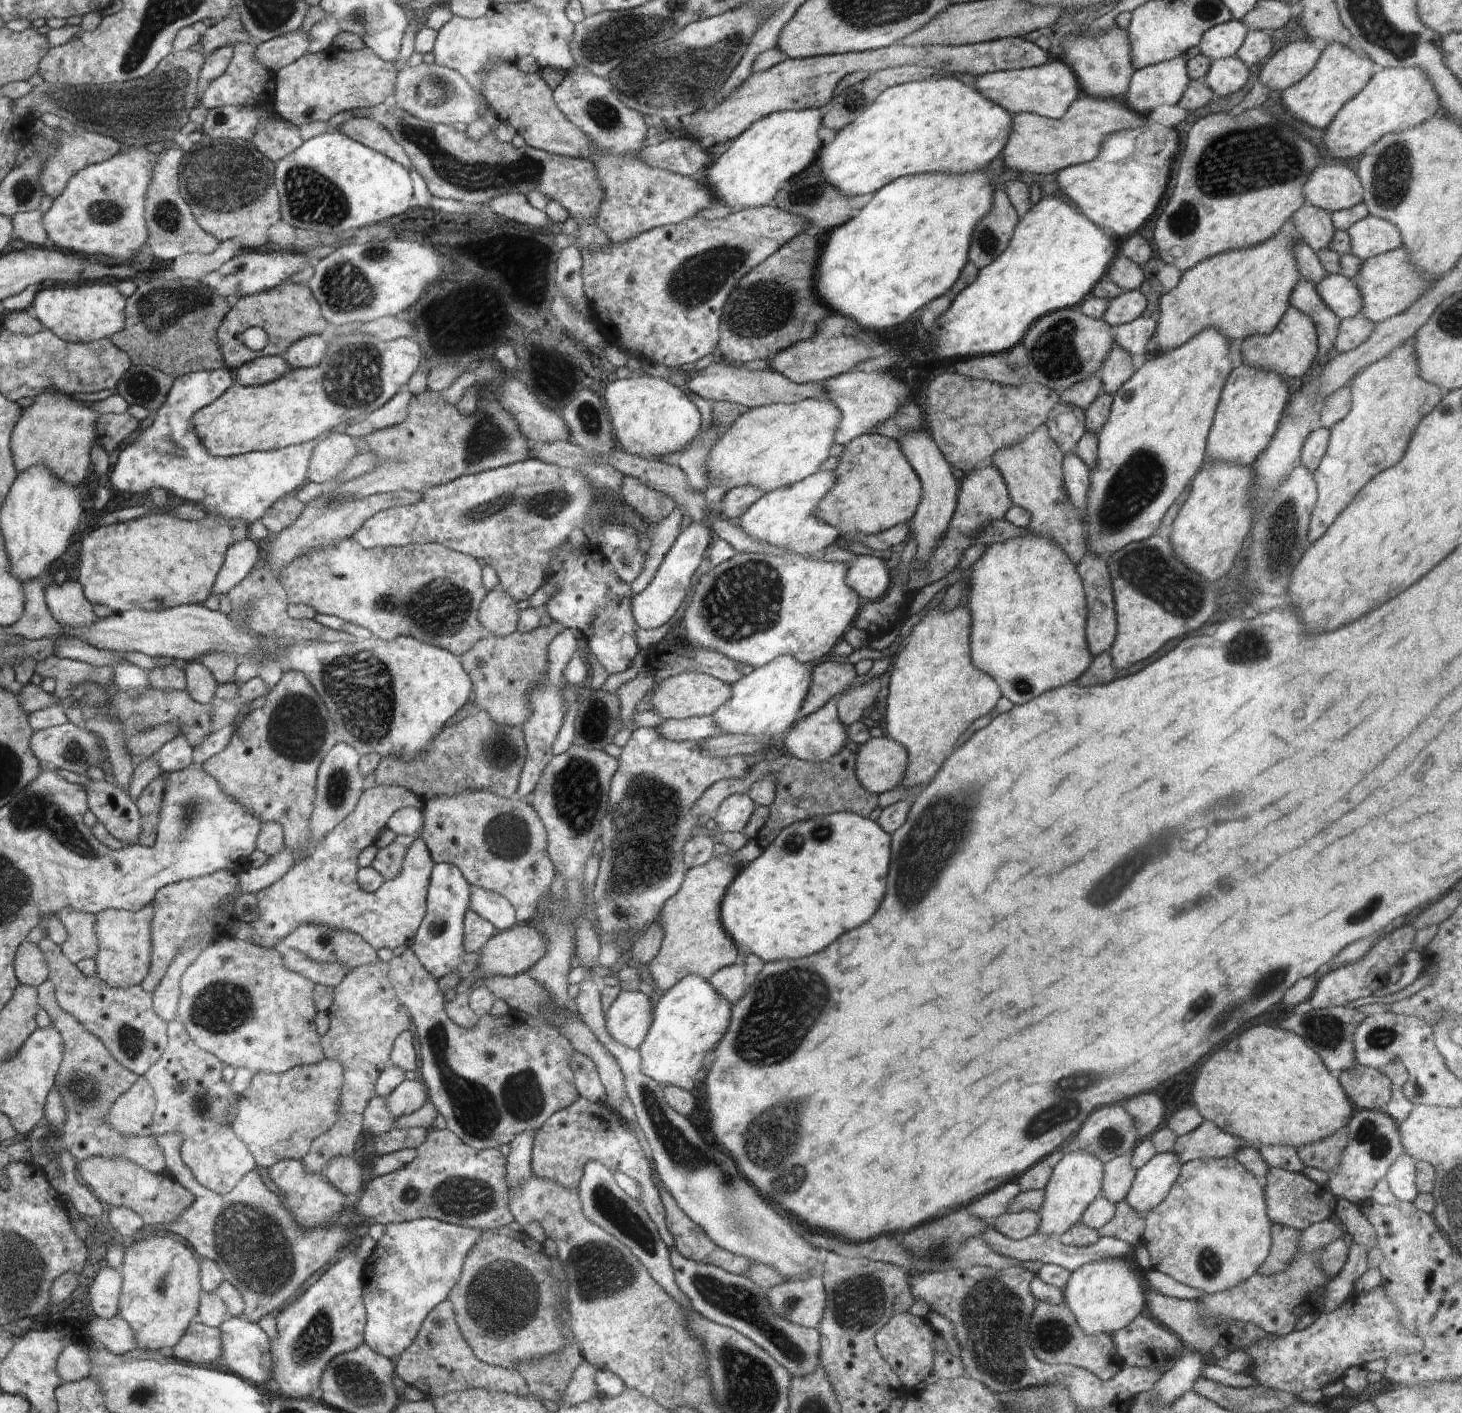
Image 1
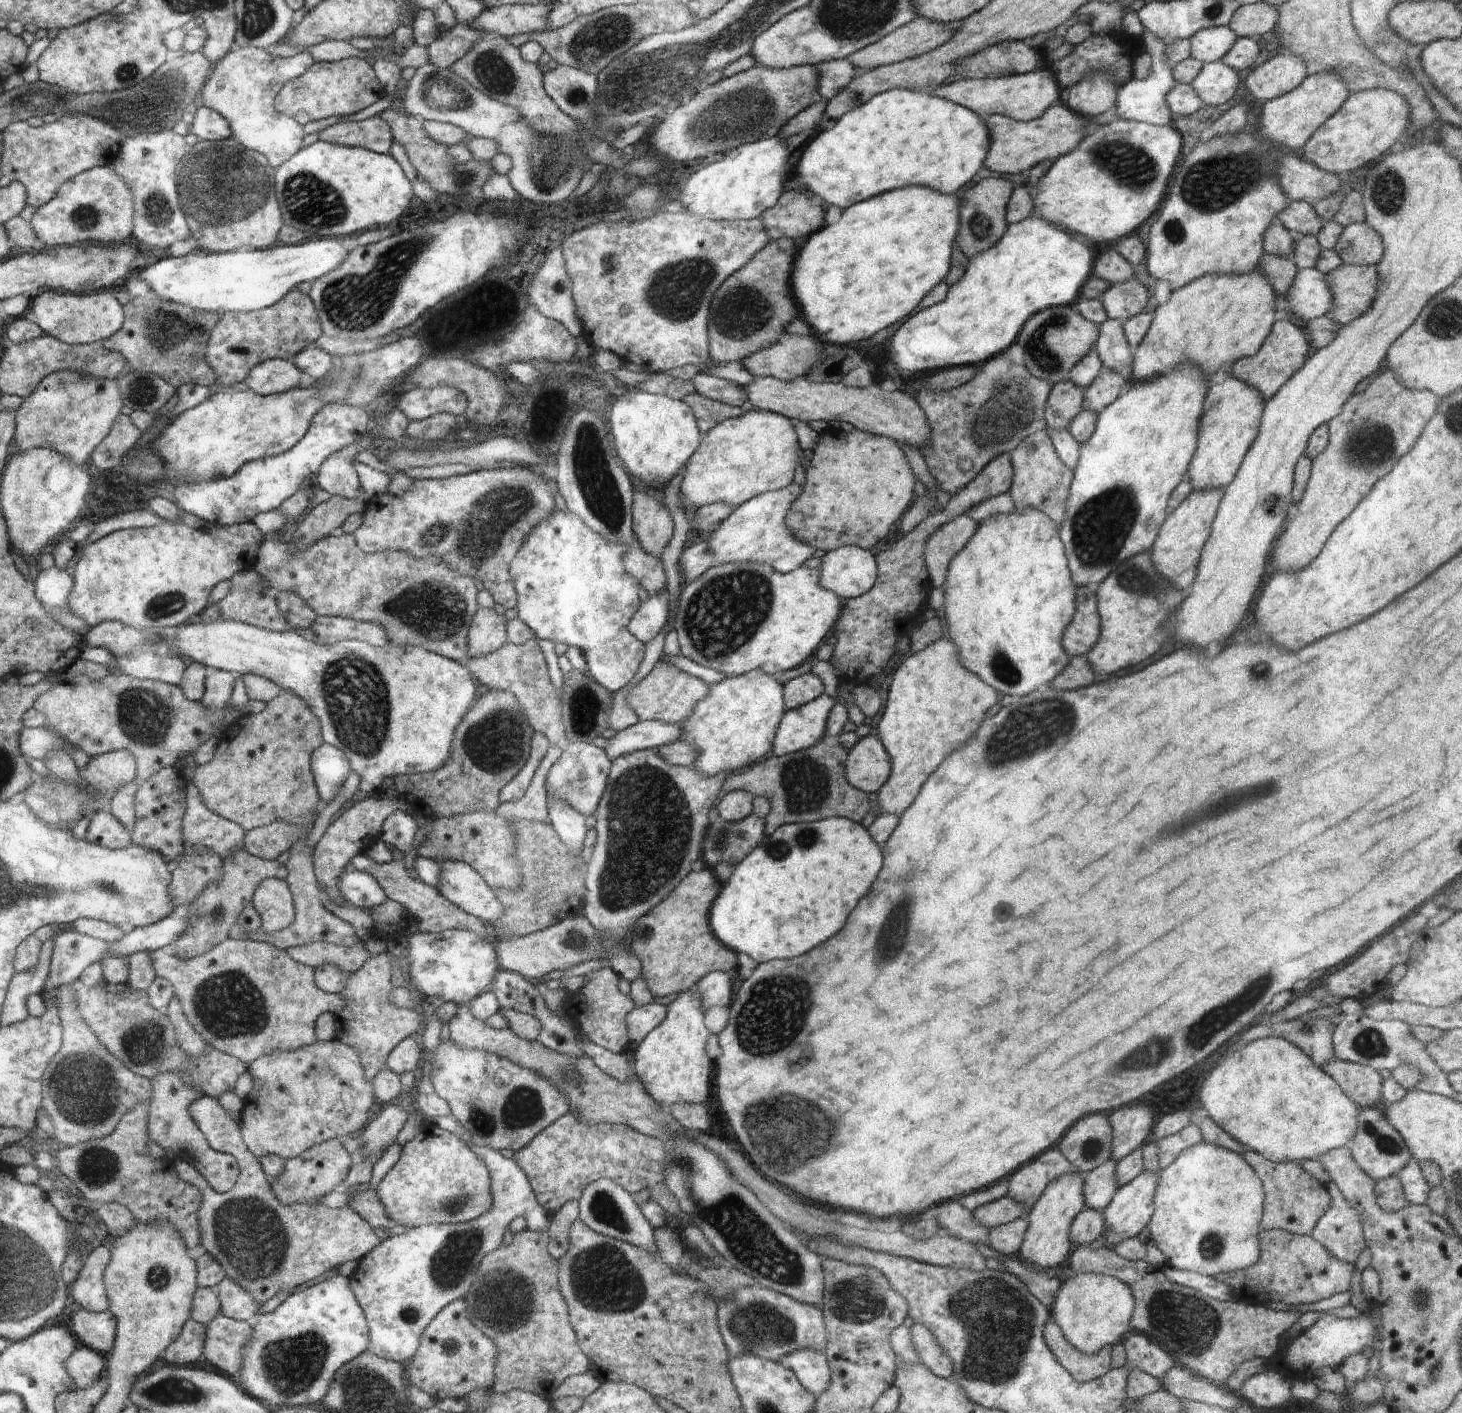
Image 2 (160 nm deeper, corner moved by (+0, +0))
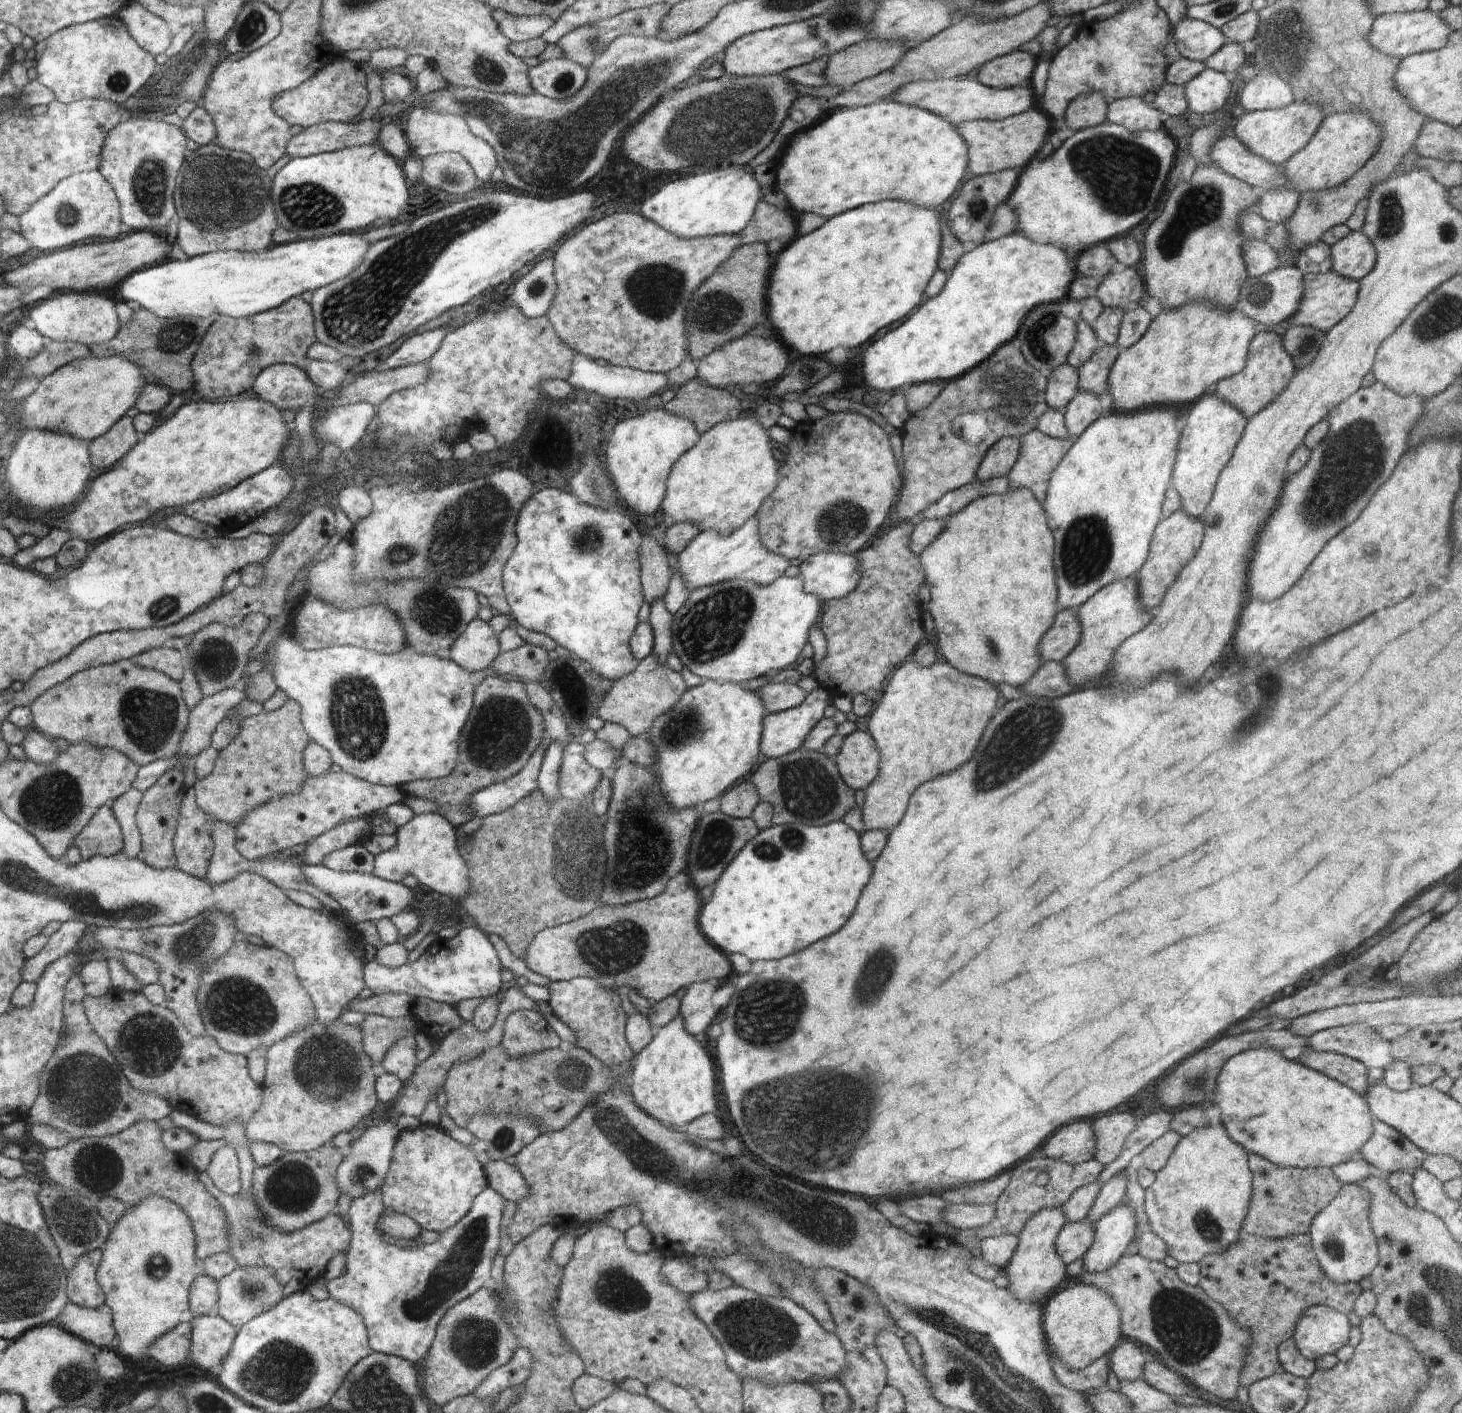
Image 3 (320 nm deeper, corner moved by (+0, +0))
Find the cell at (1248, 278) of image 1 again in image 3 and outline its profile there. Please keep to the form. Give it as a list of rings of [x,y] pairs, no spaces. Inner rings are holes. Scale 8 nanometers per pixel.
[[[1188,303],[1179,309],[1162,310],[1144,336],[1123,349],[1111,366],[1107,392],[1112,396],[1112,412],[1184,406],[1200,400],[1212,384],[1244,370],[1250,341],[1260,329],[1237,308],[1221,311],[1211,303]]]

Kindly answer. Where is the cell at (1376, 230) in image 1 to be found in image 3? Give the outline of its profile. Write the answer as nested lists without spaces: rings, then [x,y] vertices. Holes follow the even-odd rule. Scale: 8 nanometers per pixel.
[[[1351,231],[1348,236],[1331,246],[1332,268],[1340,276],[1359,281],[1376,264],[1376,251],[1371,240],[1360,231]]]

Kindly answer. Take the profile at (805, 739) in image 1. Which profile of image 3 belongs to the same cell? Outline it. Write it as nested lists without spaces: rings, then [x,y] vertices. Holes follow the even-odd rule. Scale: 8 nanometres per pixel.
[[[817,686],[812,693],[807,694],[806,697],[804,697],[804,700],[800,705],[779,713],[772,713],[765,716],[763,744],[760,745],[765,756],[776,759],[778,757],[784,757],[788,753],[802,747],[803,742],[810,736],[811,730],[822,721],[824,708],[830,704],[828,703],[829,699],[832,699],[832,696],[824,689],[820,688],[820,686]]]

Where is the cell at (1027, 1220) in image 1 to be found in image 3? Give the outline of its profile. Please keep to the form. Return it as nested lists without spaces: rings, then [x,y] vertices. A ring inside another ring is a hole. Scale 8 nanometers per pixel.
[[[1019,1234],[988,1236],[981,1242],[983,1260],[998,1270],[1005,1270],[1019,1244]]]

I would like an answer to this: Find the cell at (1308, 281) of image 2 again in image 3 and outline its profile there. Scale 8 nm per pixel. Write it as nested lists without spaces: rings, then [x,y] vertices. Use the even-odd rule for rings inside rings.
[[[1282,265],[1274,270],[1269,270],[1262,276],[1248,277],[1241,286],[1237,309],[1245,317],[1256,321],[1262,328],[1281,326],[1281,334],[1283,334],[1288,327],[1292,326],[1289,324],[1289,320],[1299,307],[1303,295],[1304,275],[1297,265]]]

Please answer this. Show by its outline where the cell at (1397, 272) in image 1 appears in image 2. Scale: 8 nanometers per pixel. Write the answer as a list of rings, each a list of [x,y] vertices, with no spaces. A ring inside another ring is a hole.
[[[1342,264],[1342,266],[1338,266],[1336,270],[1324,276],[1332,295],[1332,308],[1327,312],[1326,316],[1342,327],[1364,314],[1377,293],[1377,282],[1379,279],[1377,266]]]

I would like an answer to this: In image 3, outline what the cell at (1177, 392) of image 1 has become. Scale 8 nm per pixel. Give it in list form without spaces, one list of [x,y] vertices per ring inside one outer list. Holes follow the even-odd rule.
[[[1148,407],[1144,410],[1132,413],[1108,412],[1098,417],[1084,432],[1081,432],[1070,447],[1070,450],[1062,457],[1059,465],[1052,471],[1047,495],[1043,502],[1045,517],[1055,540],[1053,565],[1056,574],[1056,586],[1058,586],[1058,608],[1060,610],[1077,611],[1093,594],[1108,585],[1123,581],[1125,578],[1137,574],[1148,556],[1148,549],[1156,525],[1161,521],[1162,503],[1164,493],[1171,485],[1171,476],[1176,462],[1178,441],[1180,438],[1179,423],[1171,410],[1172,407]]]

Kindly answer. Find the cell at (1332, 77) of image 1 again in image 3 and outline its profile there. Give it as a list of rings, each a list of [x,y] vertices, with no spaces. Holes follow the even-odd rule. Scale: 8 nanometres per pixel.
[[[1293,101],[1281,109],[1254,111],[1238,116],[1240,120],[1232,126],[1234,136],[1254,156],[1263,158],[1270,165],[1280,167],[1299,150],[1302,150],[1314,136],[1323,121],[1323,111],[1318,105]]]

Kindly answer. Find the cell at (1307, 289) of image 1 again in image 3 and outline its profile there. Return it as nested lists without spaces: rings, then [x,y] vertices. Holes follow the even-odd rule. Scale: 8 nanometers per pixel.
[[[1244,238],[1240,245],[1240,252],[1248,277],[1262,276],[1269,270],[1284,265],[1277,252],[1262,239]]]

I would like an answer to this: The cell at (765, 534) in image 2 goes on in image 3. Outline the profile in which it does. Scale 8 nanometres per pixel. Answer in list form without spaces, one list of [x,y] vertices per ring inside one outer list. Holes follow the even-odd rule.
[[[757,514],[732,534],[723,537],[716,531],[698,533],[678,554],[675,566],[689,595],[696,589],[716,585],[722,581],[746,579],[766,587],[778,580],[788,568],[789,560],[768,552],[759,537]]]

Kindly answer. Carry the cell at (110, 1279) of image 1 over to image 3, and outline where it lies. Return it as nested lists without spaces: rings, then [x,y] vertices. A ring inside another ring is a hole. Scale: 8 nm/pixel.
[[[94,1249],[77,1258],[76,1264],[67,1273],[67,1290],[70,1302],[87,1309],[97,1309],[105,1304],[105,1294],[96,1280],[96,1273],[101,1263],[101,1249]]]

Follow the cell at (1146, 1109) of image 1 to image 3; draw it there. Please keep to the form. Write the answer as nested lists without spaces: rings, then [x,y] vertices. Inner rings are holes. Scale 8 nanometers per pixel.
[[[1125,1109],[1111,1111],[1092,1123],[1095,1136],[1093,1159],[1108,1165],[1120,1154],[1125,1138],[1136,1126],[1137,1119]]]

